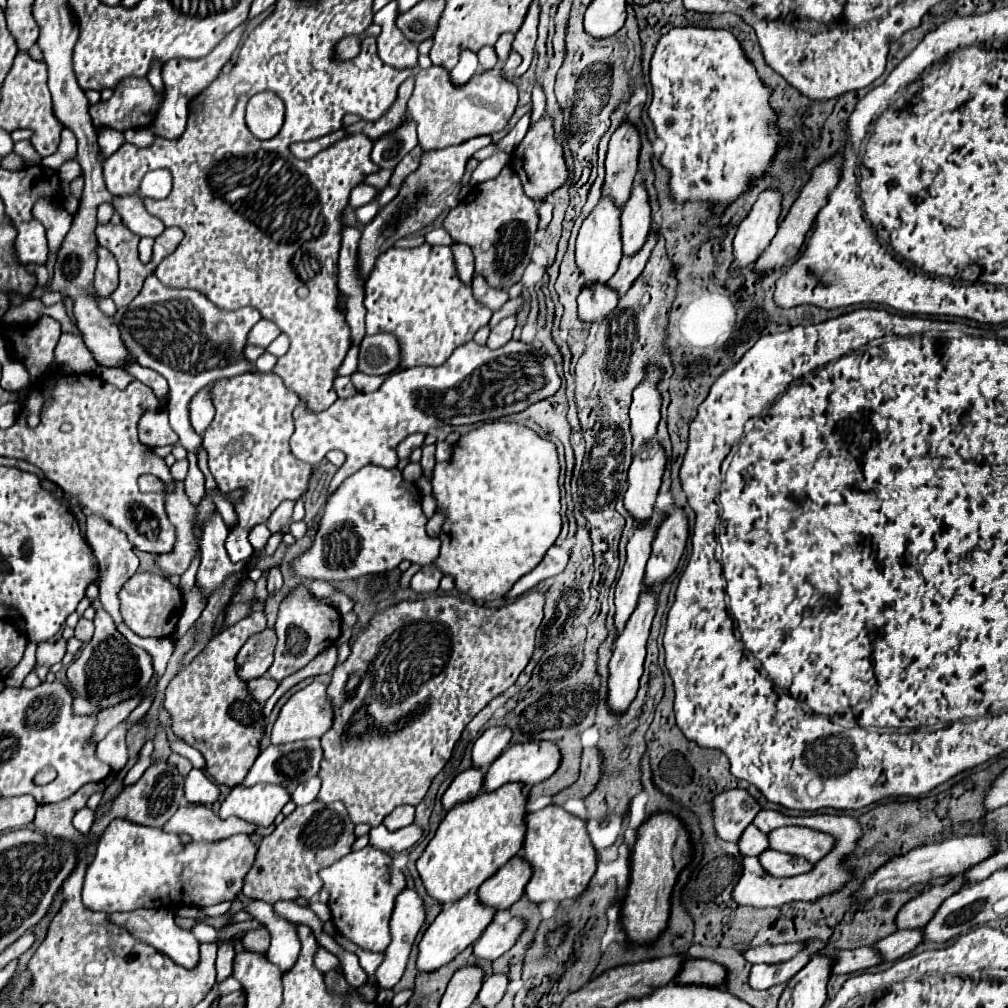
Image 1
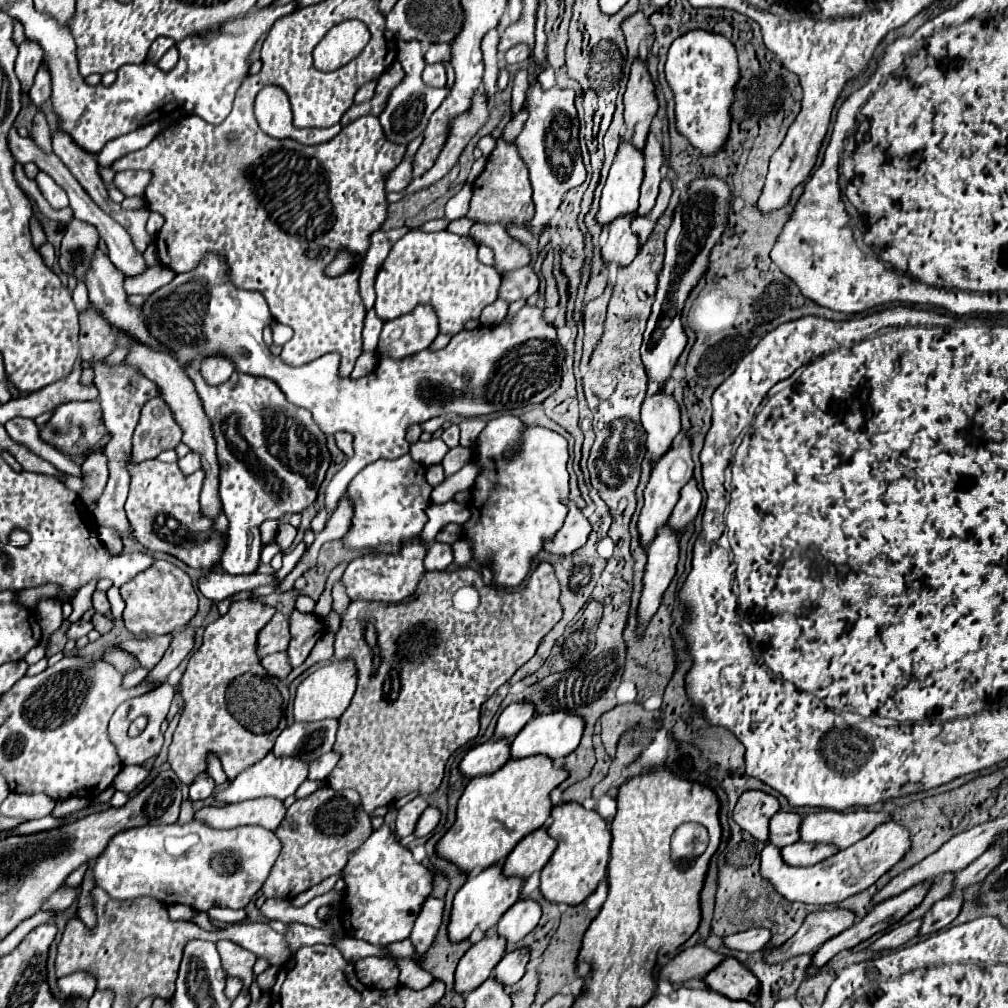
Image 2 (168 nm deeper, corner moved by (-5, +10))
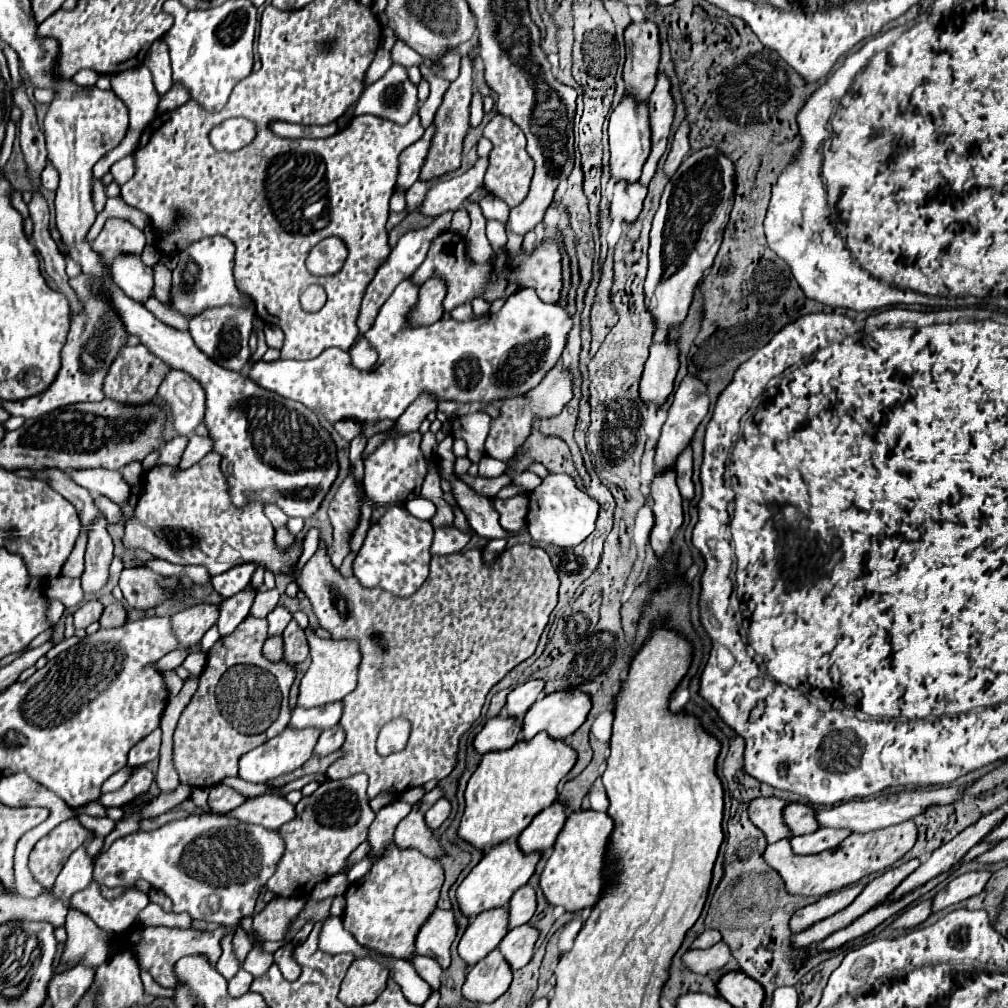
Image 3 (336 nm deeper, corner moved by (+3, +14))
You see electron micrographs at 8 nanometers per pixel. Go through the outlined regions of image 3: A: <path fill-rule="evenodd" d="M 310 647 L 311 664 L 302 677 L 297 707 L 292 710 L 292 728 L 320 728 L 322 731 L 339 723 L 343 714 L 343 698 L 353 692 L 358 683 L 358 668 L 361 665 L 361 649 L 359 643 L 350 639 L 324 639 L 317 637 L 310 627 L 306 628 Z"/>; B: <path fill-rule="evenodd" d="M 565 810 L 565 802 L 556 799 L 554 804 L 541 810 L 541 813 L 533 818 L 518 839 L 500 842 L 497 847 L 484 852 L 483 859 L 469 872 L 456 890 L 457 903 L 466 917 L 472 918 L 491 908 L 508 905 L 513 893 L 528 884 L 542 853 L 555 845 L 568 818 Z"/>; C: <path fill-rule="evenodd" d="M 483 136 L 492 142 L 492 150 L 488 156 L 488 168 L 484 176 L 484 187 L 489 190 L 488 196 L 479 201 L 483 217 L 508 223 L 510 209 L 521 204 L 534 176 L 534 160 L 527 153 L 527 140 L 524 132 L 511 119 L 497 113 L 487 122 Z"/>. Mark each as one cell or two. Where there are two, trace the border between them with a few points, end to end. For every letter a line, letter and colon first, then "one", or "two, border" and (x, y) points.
A: two, border (342, 700), (339, 699), (314, 707), (297, 706)
B: two, border (518, 839), (517, 844), (523, 851), (527, 853), (539, 851), (541, 853)
C: two, border (489, 193), (500, 197), (511, 207)

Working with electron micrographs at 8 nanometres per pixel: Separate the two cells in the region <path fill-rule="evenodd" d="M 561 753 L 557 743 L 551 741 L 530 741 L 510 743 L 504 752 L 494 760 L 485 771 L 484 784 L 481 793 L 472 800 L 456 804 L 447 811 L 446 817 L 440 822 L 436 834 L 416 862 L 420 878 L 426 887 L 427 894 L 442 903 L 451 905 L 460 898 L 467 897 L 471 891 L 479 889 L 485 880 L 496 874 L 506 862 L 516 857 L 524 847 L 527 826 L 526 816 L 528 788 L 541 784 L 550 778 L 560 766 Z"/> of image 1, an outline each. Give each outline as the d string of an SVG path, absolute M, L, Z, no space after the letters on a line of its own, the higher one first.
M530 741L524 743L510 743L504 752L494 760L485 771L483 792L493 792L500 789L500 786L509 784L509 782L519 782L525 787L535 787L542 781L550 778L555 770L560 766L561 753L557 743L551 741Z
M509 782L493 792L479 793L476 798L456 804L447 811L446 817L440 822L436 834L416 862L420 878L426 887L427 894L442 903L451 905L460 898L467 897L471 891L479 889L485 880L496 874L506 862L516 857L524 847L527 826L526 816L528 790L519 782Z

